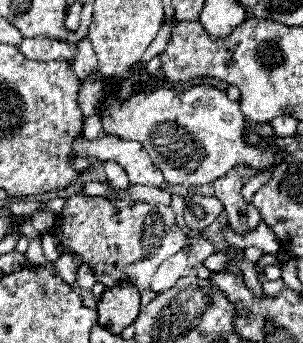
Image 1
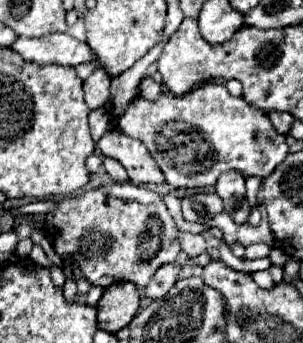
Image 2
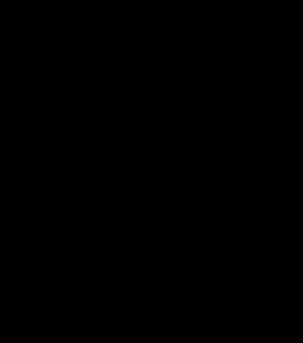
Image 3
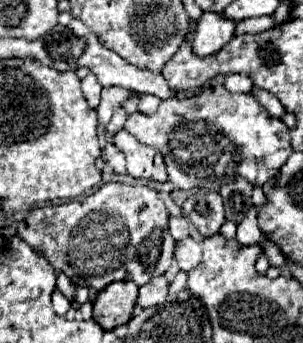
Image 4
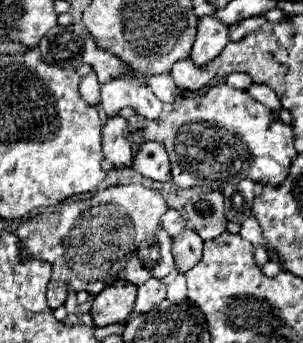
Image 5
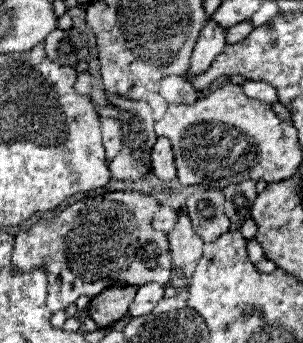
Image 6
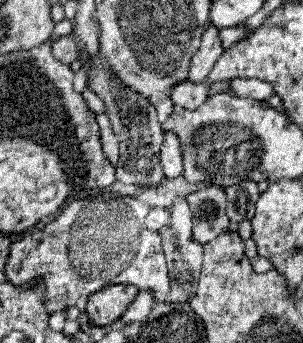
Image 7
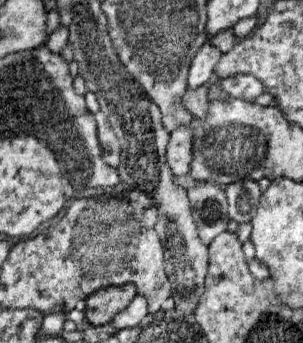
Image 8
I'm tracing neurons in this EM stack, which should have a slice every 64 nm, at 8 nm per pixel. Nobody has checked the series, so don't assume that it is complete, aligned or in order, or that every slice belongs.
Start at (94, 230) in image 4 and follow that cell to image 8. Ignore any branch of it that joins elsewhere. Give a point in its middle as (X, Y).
(99, 243)

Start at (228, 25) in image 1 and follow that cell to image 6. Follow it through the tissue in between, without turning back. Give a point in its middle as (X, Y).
(213, 39)

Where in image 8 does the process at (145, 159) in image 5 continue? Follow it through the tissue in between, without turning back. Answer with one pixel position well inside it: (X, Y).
(180, 146)

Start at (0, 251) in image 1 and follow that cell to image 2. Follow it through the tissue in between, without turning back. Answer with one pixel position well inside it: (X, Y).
(4, 246)

